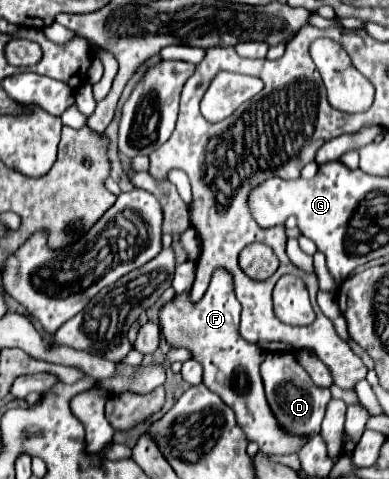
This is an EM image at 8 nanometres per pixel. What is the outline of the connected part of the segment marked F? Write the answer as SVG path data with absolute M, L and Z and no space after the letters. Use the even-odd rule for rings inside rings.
M216 269L214 275L212 275L212 281L210 281L210 287L206 291L206 295L198 301L198 303L192 303L188 293L168 301L162 311L160 311L160 327L166 335L166 341L172 345L172 347L186 347L194 353L194 359L202 363L204 367L204 385L216 393L234 413L236 413L236 421L238 425L242 427L242 431L246 433L246 437L250 441L256 441L260 451L266 453L266 455L288 455L288 453L296 453L300 451L308 439L304 437L294 437L286 431L282 431L266 403L266 397L264 397L264 387L262 387L262 377L260 377L260 363L264 361L264 351L258 349L258 345L252 345L248 341L244 341L238 333L238 323L240 323L240 303L234 295L234 285L232 285L232 277L228 271L224 269Z

